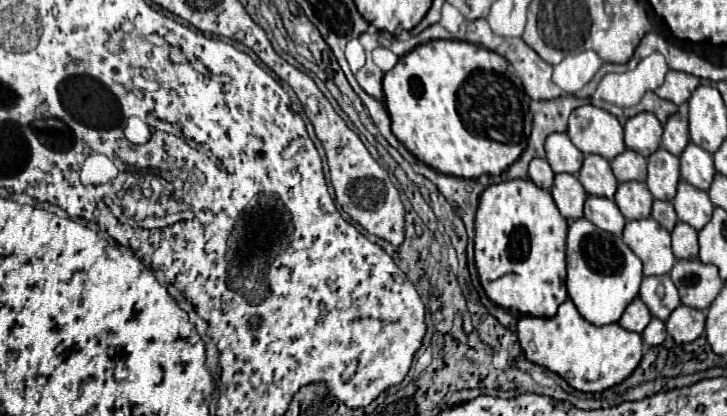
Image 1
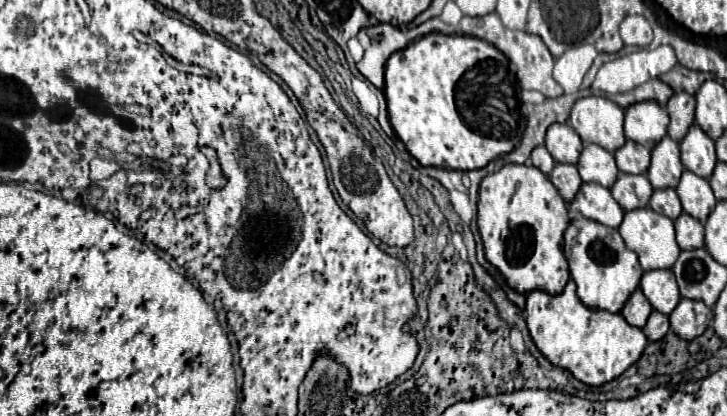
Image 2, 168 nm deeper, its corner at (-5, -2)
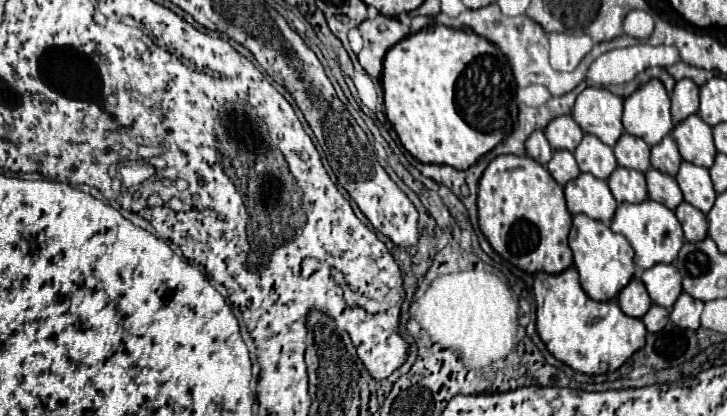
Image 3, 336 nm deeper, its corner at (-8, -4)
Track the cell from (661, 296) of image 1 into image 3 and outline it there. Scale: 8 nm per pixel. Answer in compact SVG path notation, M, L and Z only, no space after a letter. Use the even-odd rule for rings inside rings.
M655 264L653 268L643 272L641 280L651 300L667 310L675 304L675 300L683 292L679 270L673 264Z

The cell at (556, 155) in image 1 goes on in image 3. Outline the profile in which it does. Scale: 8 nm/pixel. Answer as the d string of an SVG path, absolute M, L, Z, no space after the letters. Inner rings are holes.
M559 116L559 120L551 120L551 124L547 124L545 128L545 136L551 144L553 150L575 150L579 140L583 138L583 132L579 128L579 124L575 124L573 116Z

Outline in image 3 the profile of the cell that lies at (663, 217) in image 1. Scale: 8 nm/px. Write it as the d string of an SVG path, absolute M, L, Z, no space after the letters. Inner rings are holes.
M649 168L645 172L645 178L647 178L647 190L651 200L661 202L671 210L675 210L683 202L681 188L673 176L667 176L655 168Z

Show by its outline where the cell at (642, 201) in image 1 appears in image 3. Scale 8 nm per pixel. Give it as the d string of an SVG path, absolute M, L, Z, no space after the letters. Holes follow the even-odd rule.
M617 168L607 180L611 194L617 202L643 202L647 200L645 174L639 170Z

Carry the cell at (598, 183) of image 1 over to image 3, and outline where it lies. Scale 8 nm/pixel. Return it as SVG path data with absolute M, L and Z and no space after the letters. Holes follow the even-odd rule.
M585 134L579 146L573 152L579 170L589 172L601 180L607 180L611 172L617 168L617 160L613 156L613 148L603 144L597 136Z

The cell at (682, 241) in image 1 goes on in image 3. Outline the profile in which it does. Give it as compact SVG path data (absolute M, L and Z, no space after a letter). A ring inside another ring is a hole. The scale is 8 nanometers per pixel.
M681 202L675 208L675 214L683 226L687 242L699 242L707 236L707 218L701 210L697 210L695 206L691 206L687 202Z

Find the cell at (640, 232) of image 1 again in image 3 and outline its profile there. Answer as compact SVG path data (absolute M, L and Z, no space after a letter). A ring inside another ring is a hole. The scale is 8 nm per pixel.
M643 200L637 204L629 204L629 202L619 204L615 210L615 216L611 220L611 230L617 234L623 234L629 240L631 248L635 250L635 258L633 258L635 266L639 266L643 270L647 270L659 262L671 264L677 258L677 254L685 242L683 230L681 230L679 220L675 218L675 212L655 200Z

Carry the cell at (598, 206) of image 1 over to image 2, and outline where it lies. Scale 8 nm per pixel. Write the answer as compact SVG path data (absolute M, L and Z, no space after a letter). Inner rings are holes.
M594 182L582 184L576 200L570 206L574 210L578 210L584 218L600 222L610 228L618 228L624 218L624 210L612 198L612 192L600 184L594 184Z

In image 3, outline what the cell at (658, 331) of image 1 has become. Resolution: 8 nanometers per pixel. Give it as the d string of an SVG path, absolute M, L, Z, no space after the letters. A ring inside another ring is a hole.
M653 304L641 320L643 320L643 324L647 326L649 332L659 332L659 330L663 330L663 326L667 324L667 320L669 320L669 312L667 312L667 308Z

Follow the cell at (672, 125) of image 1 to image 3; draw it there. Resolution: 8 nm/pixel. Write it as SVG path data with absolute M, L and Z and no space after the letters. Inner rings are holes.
M679 80L671 94L673 122L681 122L699 110L699 86L693 80Z

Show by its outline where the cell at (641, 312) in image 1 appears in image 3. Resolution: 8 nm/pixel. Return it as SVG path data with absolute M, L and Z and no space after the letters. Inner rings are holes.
M633 276L631 282L619 292L617 304L623 308L623 312L627 316L643 318L653 302L651 302L651 298L649 298L649 294L645 290L645 284L637 276Z

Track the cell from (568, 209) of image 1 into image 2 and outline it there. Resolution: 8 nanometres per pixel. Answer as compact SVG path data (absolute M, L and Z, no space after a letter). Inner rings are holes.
M556 164L552 174L548 176L548 180L556 186L556 190L560 192L560 196L570 204L572 198L576 198L580 186L582 186L582 178L578 174L578 168L574 164Z

